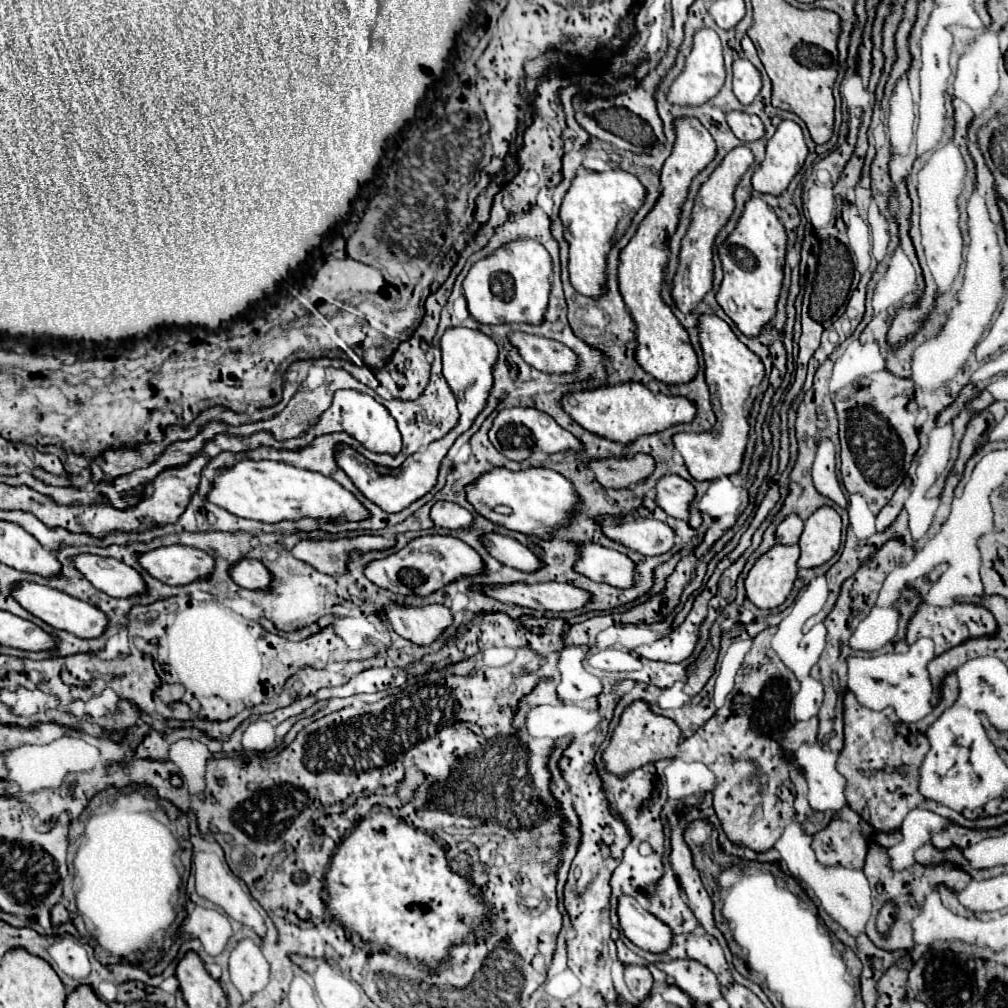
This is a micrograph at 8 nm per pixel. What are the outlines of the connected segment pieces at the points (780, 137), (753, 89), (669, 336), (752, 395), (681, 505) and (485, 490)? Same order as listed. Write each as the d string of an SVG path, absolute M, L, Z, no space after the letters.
M783 120L767 144L765 160L753 174L753 188L757 192L779 196L803 168L807 154L809 148L801 126L793 120Z
M735 60L733 64L733 92L741 104L749 106L761 92L761 74L749 60Z
M681 118L675 122L677 140L673 146L673 154L665 160L661 172L661 200L657 200L655 208L645 216L637 234L621 252L619 264L619 288L625 298L625 304L637 324L637 362L641 368L663 384L685 384L697 376L699 362L697 354L689 342L687 330L679 324L671 308L661 298L661 286L665 280L665 268L669 262L669 238L677 230L681 206L687 200L689 186L693 178L715 158L717 146L709 130L697 118Z
M719 316L699 318L699 342L705 358L705 376L711 392L713 410L717 412L717 424L713 432L681 432L675 434L673 442L677 452L683 456L689 474L695 480L715 480L721 476L731 476L741 470L745 446L749 440L749 414L753 402L759 394L759 386L765 376L765 366L761 358L751 352Z
M667 474L657 484L657 504L673 518L689 520L689 508L697 490L681 476Z
M495 468L493 472L481 476L481 480L469 484L465 490L473 508L493 524L527 536L537 536L541 540L551 540L555 528L567 526L575 506L579 504L579 494L575 492L571 480L549 468L529 468L521 472Z

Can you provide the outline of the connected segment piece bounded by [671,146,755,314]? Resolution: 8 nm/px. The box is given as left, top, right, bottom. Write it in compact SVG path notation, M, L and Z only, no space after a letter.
M737 146L733 152L729 152L729 156L723 158L723 162L717 166L717 170L709 176L709 180L701 186L697 194L691 226L683 238L683 248L679 254L679 268L677 268L673 290L671 290L677 308L685 314L693 312L697 304L705 298L705 294L713 288L713 242L719 230L731 218L733 208L735 208L733 192L753 162L755 162L753 152L747 146Z

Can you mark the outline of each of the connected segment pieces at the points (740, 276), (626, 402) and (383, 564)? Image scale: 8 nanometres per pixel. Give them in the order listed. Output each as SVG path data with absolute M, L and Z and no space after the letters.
M751 198L739 218L735 232L719 248L725 278L717 292L717 302L725 314L737 324L737 328L755 338L765 324L775 316L775 306L783 286L783 266L787 250L787 232L775 212L761 200Z
M627 382L611 388L599 388L591 392L573 392L563 398L563 408L581 424L585 430L619 442L631 444L639 436L663 432L675 424L689 424L695 418L695 406L681 396L665 396L661 392L651 392L647 386L637 382Z
M439 534L421 536L409 542L401 552L391 554L383 560L375 560L365 568L365 576L373 584L403 596L429 596L463 576L481 576L483 572L485 572L485 562L471 546L467 546L459 538L439 536Z

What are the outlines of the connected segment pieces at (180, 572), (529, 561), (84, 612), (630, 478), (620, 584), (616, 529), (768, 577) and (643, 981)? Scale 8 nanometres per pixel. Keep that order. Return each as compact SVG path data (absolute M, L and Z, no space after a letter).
M163 546L157 548L153 552L147 552L143 556L139 556L139 564L157 580L171 584L171 586L185 586L191 584L195 580L207 580L213 570L215 570L215 560L197 548L189 548L189 546Z
M485 534L483 536L483 544L485 548L489 548L489 554L499 560L501 564L507 564L515 570L521 572L537 572L543 568L543 562L523 544L519 544L517 540L509 538L509 536L501 536L501 534Z
M21 582L21 586L13 590L13 598L23 608L27 608L33 616L41 618L49 626L53 626L57 630L71 632L71 634L75 634L79 638L99 638L109 628L109 620L107 620L105 612L101 612L97 606L91 606L91 604L87 604L83 600L77 600L77 598L69 596L69 594L57 592L57 590L49 588L49 586L39 586L39 584L33 584L33 582Z
M637 454L629 460L591 460L591 472L605 488L629 488L649 478L655 470L655 460L647 454Z
M581 544L581 558L577 560L577 572L585 574L595 582L605 582L615 588L633 588L635 584L635 562L617 552L603 548L599 544Z
M603 516L599 522L611 540L617 540L645 556L665 554L675 544L675 532L659 520L629 516L629 520L617 520L617 524L613 524L609 516Z
M773 546L755 562L749 572L745 580L747 598L763 610L781 606L797 580L797 560L799 546Z
M625 966L625 982L637 1002L643 1002L653 986L653 976L645 966Z

